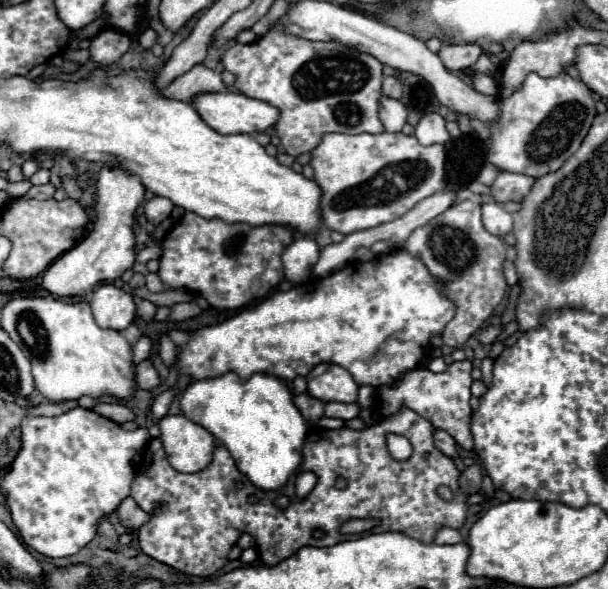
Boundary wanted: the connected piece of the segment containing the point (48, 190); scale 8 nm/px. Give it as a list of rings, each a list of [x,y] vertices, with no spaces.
[[[46,183],[46,185],[36,185],[32,187],[24,197],[30,197],[30,199],[50,199],[54,195],[56,187],[52,183]]]

